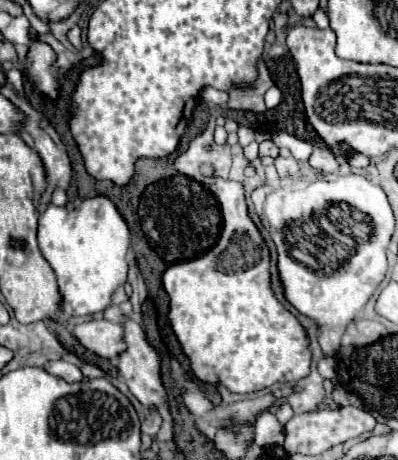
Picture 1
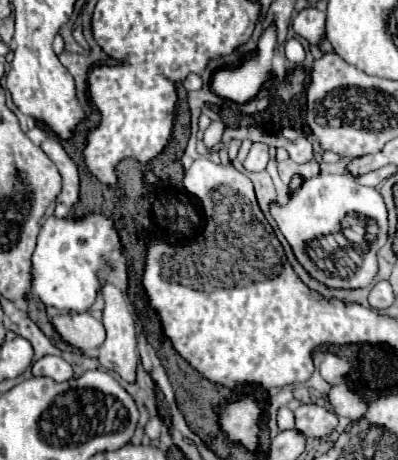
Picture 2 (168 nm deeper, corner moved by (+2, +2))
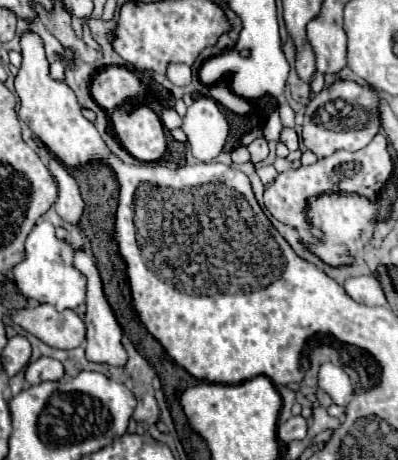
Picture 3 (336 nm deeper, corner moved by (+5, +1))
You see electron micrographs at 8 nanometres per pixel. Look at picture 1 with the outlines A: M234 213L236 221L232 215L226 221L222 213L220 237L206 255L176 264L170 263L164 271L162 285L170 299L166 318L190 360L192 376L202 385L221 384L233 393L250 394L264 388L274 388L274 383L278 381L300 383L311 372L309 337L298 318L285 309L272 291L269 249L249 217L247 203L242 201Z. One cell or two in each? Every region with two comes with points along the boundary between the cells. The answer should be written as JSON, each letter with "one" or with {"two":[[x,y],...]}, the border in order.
{"A":"one"}

